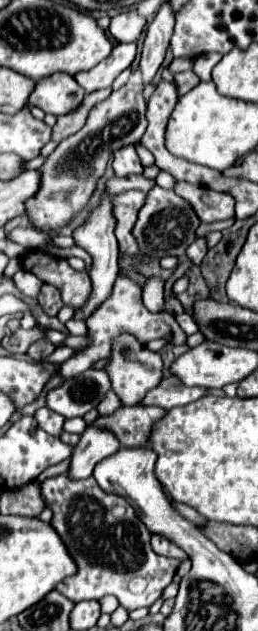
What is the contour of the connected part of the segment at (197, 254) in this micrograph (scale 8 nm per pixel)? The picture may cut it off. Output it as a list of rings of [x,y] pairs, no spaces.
[[[196,239],[188,249],[186,249],[186,257],[194,263],[194,265],[200,265],[200,261],[206,257],[206,239]]]

